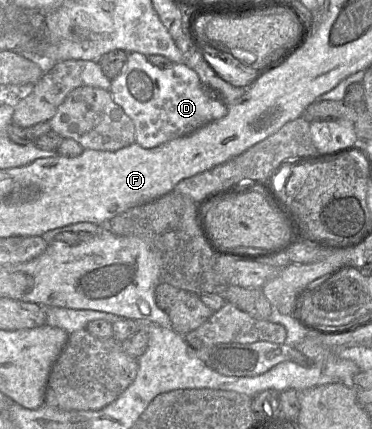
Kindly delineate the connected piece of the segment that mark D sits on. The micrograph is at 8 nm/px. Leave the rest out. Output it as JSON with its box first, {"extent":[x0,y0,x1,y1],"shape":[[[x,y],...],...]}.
{"extent":[111,52,228,148],"shape":[[[129,52],[121,72],[111,80],[113,100],[131,118],[135,142],[143,148],[154,148],[172,139],[188,135],[200,127],[224,117],[228,107],[200,81],[197,73],[184,62],[160,69],[147,56]]]}

